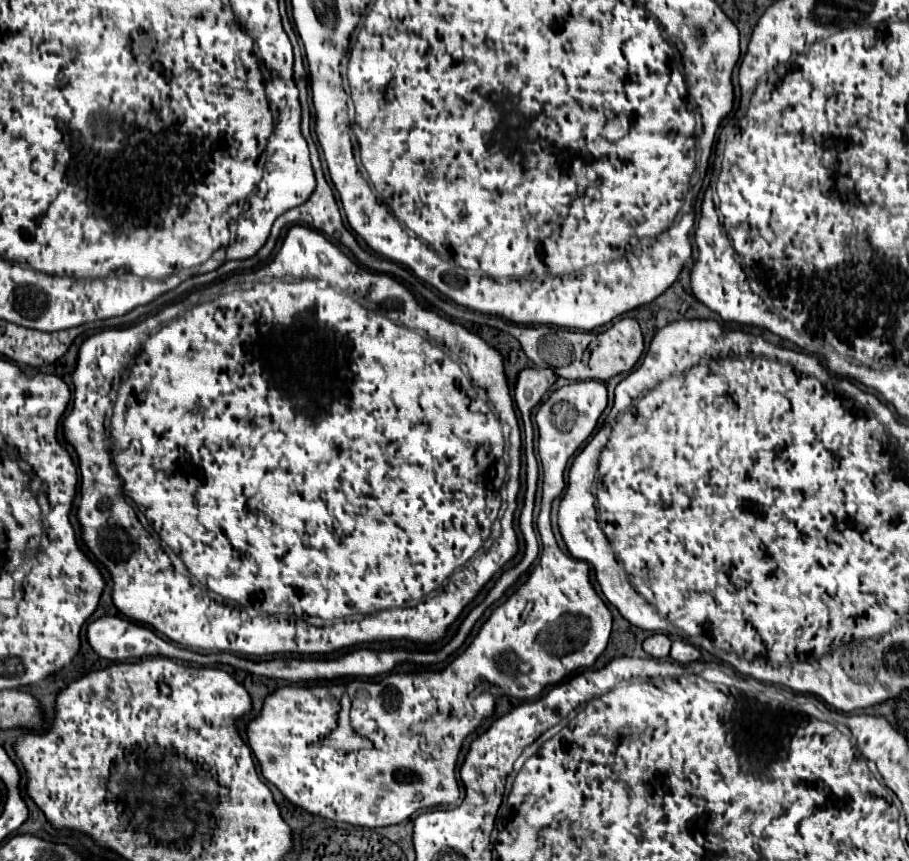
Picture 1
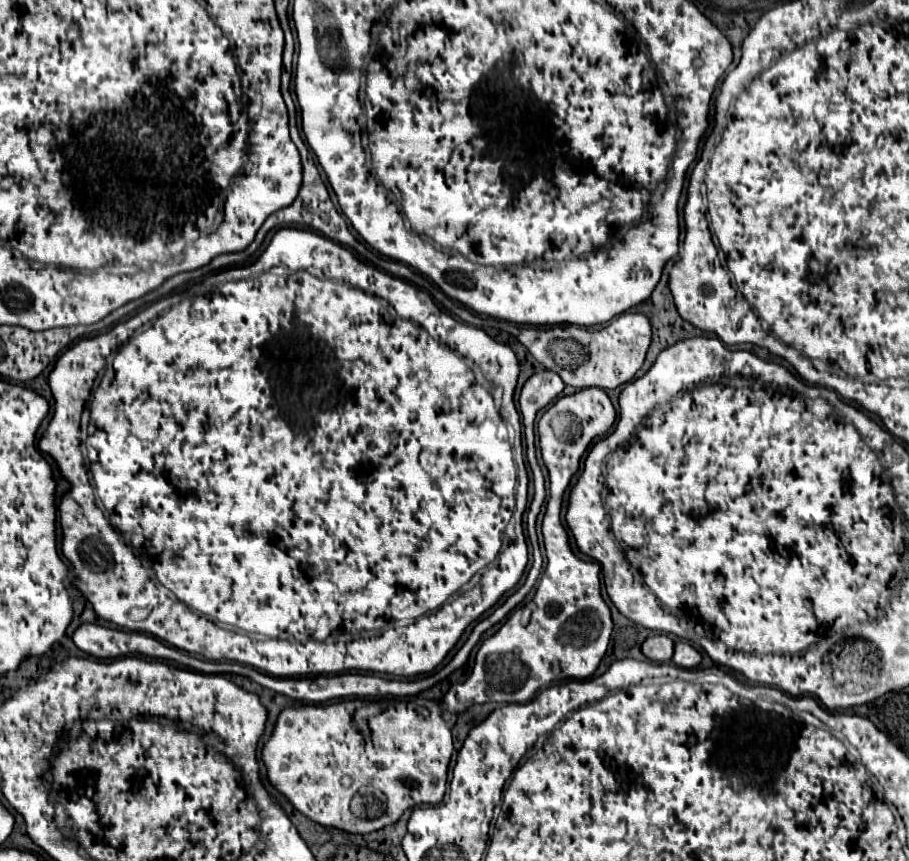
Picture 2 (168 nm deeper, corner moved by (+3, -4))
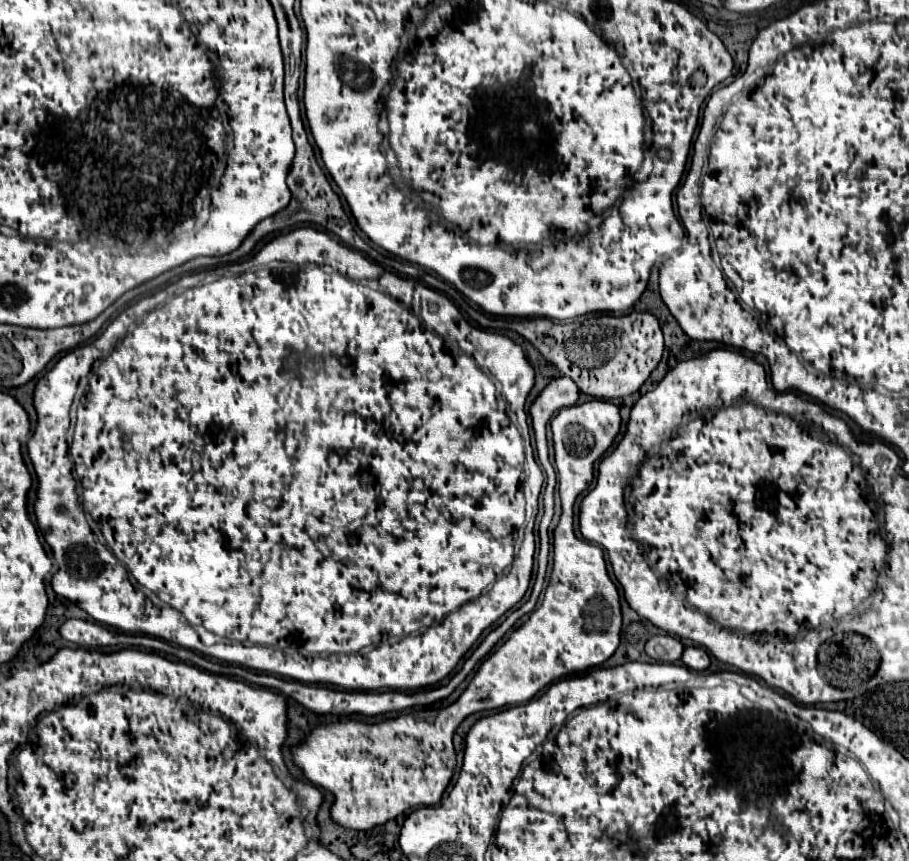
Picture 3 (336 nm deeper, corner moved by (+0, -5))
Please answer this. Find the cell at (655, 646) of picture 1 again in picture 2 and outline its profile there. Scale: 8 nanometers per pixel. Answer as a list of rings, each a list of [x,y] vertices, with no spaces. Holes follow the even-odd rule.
[[[655,635],[655,637],[649,637],[645,639],[643,643],[643,655],[651,661],[657,661],[657,663],[665,663],[665,661],[671,661],[673,657],[673,639],[667,637],[667,635]]]

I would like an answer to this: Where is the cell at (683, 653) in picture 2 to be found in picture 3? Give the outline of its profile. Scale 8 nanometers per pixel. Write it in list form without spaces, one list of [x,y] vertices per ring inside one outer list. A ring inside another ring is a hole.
[[[688,646],[682,654],[682,662],[690,668],[690,670],[696,670],[696,672],[702,672],[710,666],[710,658],[708,658],[708,652],[704,648],[698,648],[698,646]]]

